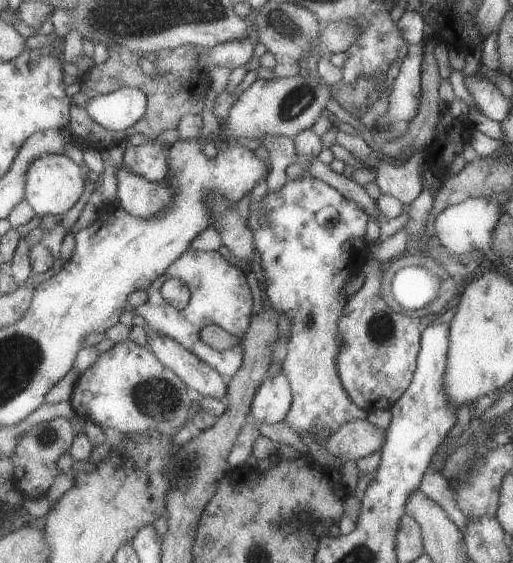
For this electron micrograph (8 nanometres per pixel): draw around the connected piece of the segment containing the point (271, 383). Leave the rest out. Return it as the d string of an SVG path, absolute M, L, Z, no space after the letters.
M286 372L268 378L256 396L252 417L256 422L275 424L286 421L295 401L293 383Z

